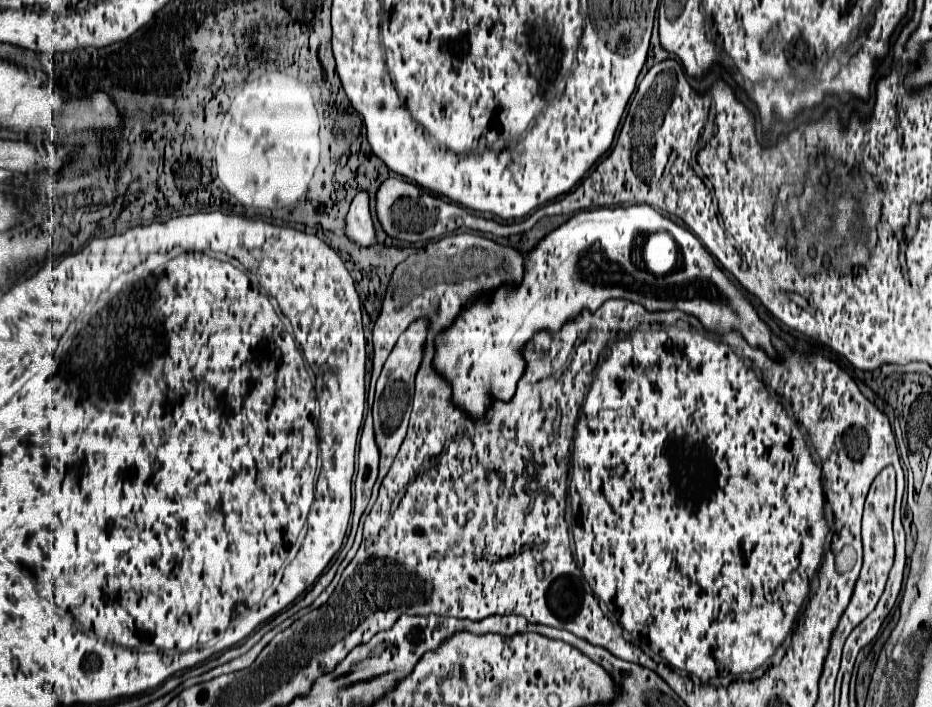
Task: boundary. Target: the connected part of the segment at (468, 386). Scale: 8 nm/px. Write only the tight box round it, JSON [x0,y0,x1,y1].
[435,205,775,417]

